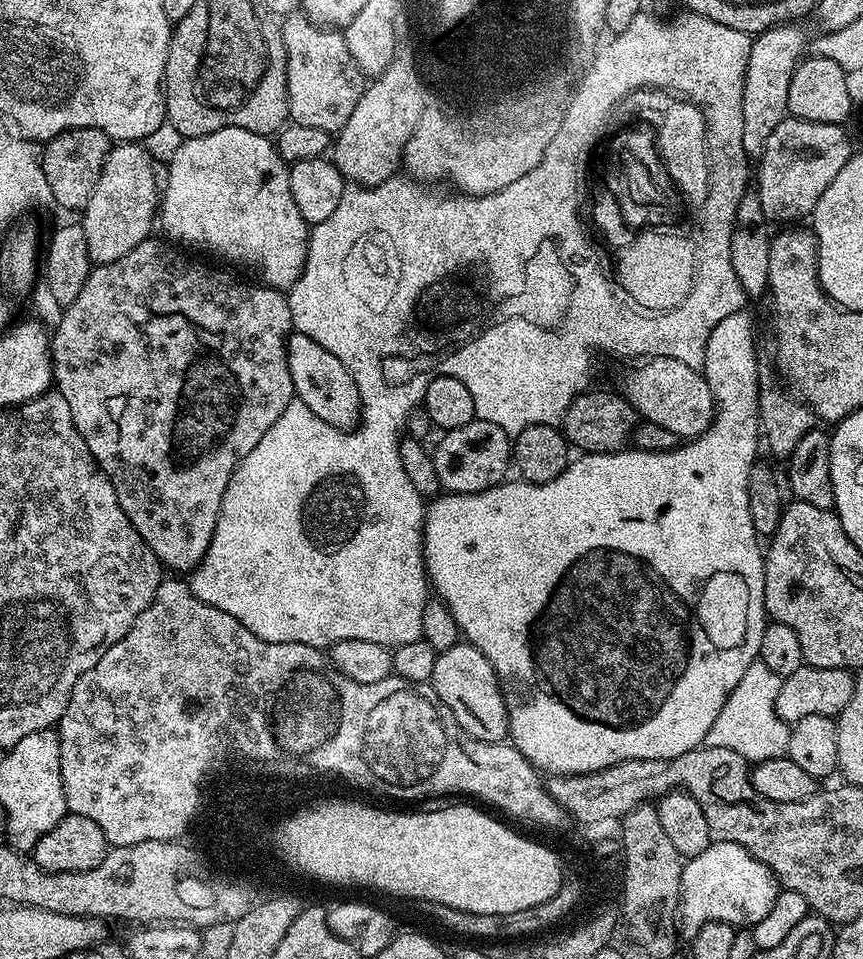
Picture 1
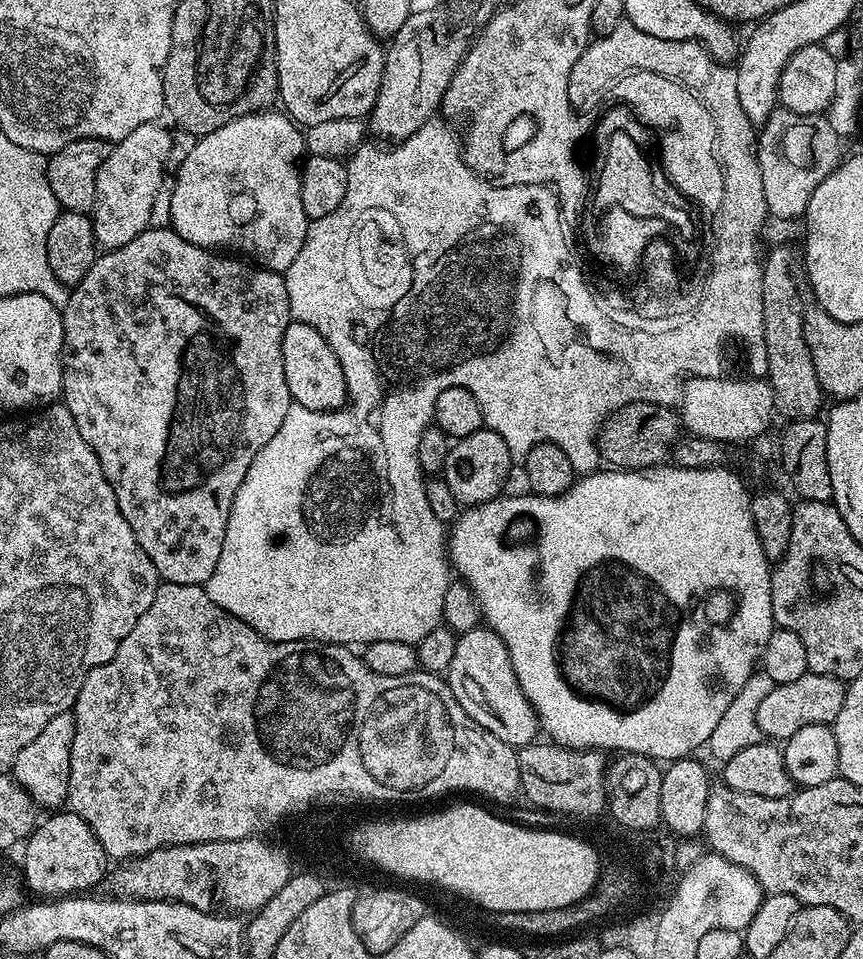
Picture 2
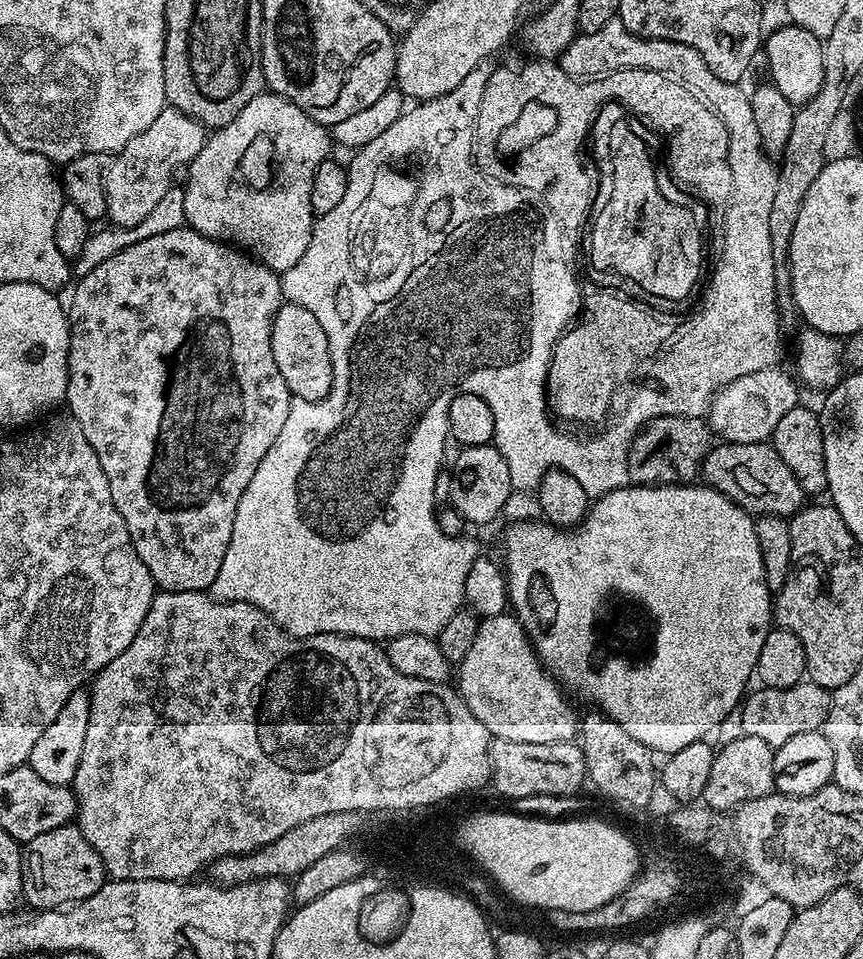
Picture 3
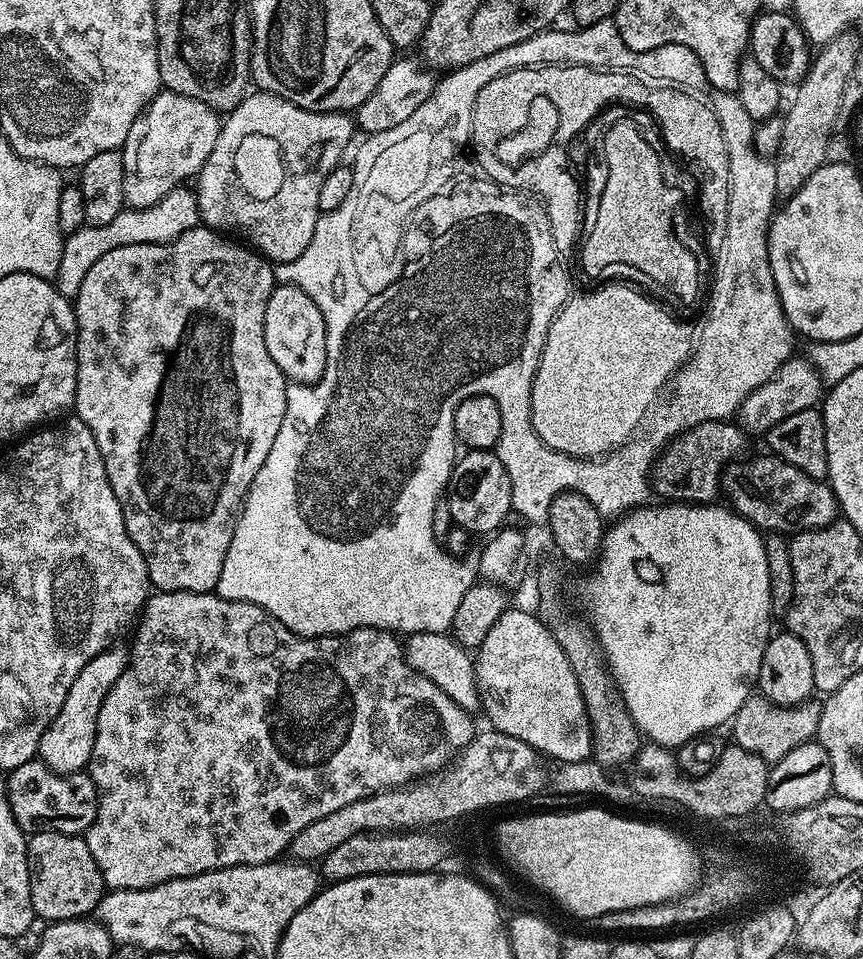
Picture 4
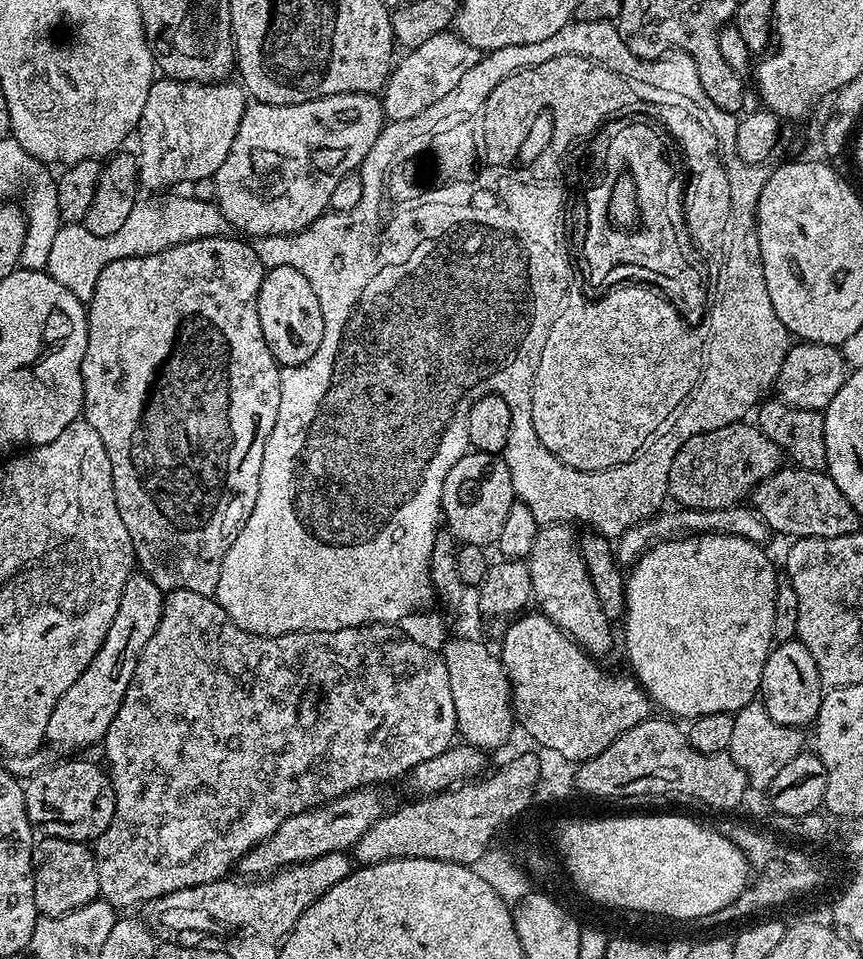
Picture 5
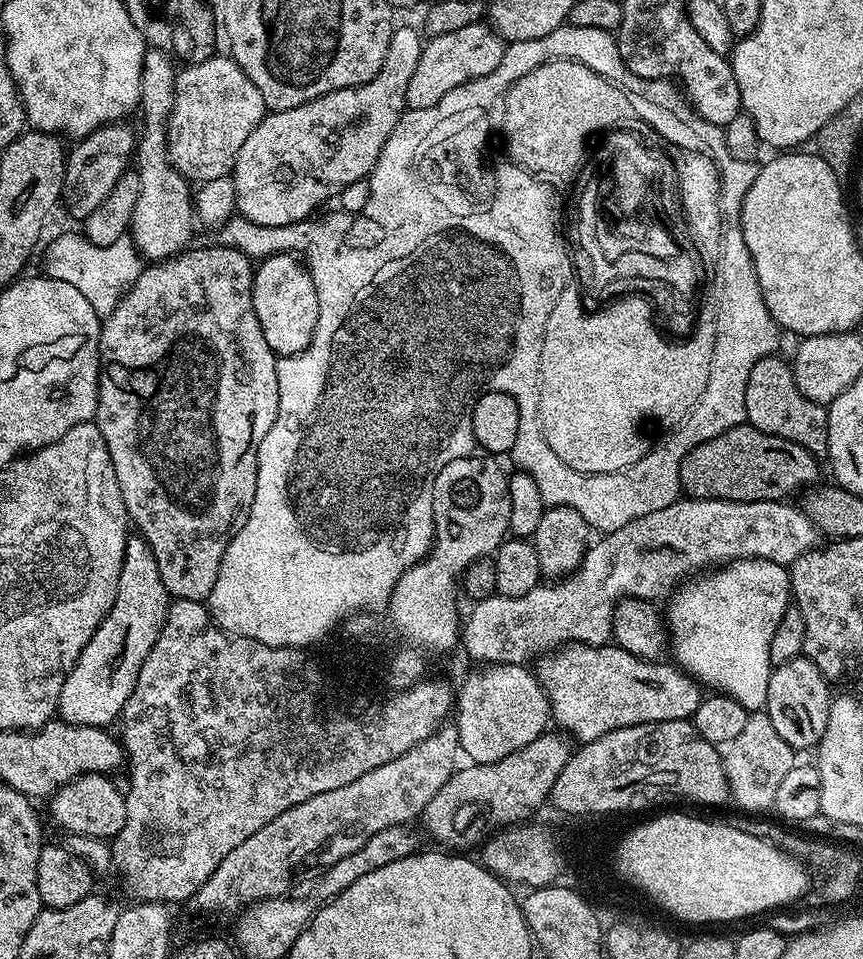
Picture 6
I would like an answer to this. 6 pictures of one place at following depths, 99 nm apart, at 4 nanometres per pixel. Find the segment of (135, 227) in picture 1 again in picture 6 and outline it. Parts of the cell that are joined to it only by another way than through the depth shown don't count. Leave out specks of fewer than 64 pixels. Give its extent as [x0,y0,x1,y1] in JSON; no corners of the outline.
[167,54,266,182]

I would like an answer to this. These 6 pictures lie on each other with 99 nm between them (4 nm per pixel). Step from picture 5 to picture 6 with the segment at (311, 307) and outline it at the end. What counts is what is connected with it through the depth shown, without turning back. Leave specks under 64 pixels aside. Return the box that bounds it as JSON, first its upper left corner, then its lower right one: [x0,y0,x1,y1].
[252,252,318,358]

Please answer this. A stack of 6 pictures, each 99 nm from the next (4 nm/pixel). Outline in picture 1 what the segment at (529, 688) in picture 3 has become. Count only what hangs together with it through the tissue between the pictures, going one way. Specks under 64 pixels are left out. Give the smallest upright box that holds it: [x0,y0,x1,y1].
[430,642,509,744]

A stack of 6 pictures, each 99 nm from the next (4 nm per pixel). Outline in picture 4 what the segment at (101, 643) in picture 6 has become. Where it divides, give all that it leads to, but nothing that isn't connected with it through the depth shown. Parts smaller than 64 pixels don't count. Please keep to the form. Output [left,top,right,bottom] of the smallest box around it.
[38,642,129,774]

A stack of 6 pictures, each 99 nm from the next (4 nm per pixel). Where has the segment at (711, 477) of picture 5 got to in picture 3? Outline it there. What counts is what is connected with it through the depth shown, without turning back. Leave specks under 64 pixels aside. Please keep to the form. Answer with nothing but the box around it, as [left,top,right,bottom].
[628,416,714,485]

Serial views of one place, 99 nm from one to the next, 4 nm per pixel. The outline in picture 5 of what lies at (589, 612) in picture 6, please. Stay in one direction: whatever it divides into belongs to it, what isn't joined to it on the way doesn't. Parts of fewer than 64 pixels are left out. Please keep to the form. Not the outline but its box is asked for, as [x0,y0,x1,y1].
[614,506,770,566]

